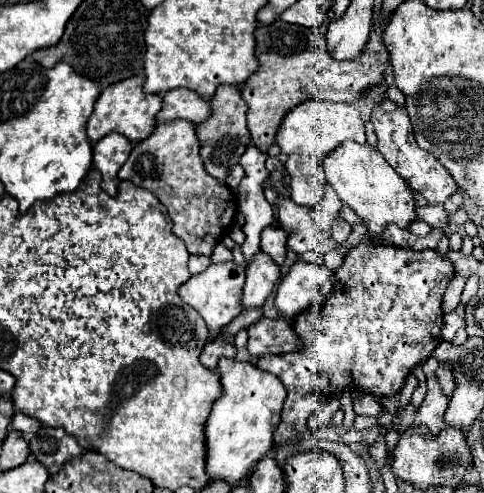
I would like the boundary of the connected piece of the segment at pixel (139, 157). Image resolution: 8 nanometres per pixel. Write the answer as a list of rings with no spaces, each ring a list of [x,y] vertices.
[[[176,119],[158,125],[156,133],[134,145],[130,159],[120,169],[118,177],[152,191],[162,205],[166,205],[174,221],[174,233],[186,243],[188,253],[210,257],[216,243],[220,243],[236,223],[236,193],[204,169],[196,127],[190,121]]]

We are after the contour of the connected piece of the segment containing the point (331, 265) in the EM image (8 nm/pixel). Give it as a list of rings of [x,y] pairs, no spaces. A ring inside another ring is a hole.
[[[344,243],[344,245],[340,245],[338,249],[326,253],[326,255],[324,255],[324,265],[326,265],[328,269],[336,271],[338,265],[342,265],[342,261],[344,261],[344,253],[346,253],[346,251],[348,251],[348,245]]]

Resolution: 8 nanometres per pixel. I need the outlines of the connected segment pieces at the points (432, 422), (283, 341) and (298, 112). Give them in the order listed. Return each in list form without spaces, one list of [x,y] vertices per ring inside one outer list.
[[[430,357],[426,363],[422,363],[422,369],[426,373],[426,381],[428,381],[428,393],[424,403],[420,405],[414,425],[428,425],[430,431],[436,435],[438,431],[444,429],[444,413],[448,407],[448,397],[442,393],[440,383],[436,379],[436,369],[438,369],[438,361],[434,357]]]
[[[262,317],[248,327],[248,335],[248,349],[254,357],[262,357],[266,353],[292,353],[300,351],[302,347],[302,341],[294,331],[292,321],[284,317]]]
[[[304,101],[302,105],[294,107],[288,117],[282,121],[276,143],[280,145],[282,153],[288,155],[288,175],[290,175],[290,195],[292,201],[298,205],[318,207],[324,199],[324,157],[340,147],[344,141],[356,141],[360,145],[366,143],[364,135],[364,119],[354,105],[346,103],[324,103],[324,101]]]

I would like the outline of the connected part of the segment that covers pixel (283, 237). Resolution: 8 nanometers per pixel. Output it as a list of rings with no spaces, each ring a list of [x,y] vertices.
[[[266,227],[262,231],[262,241],[260,241],[260,249],[266,251],[278,265],[282,265],[284,257],[286,257],[286,241],[288,241],[288,233],[282,227]]]

